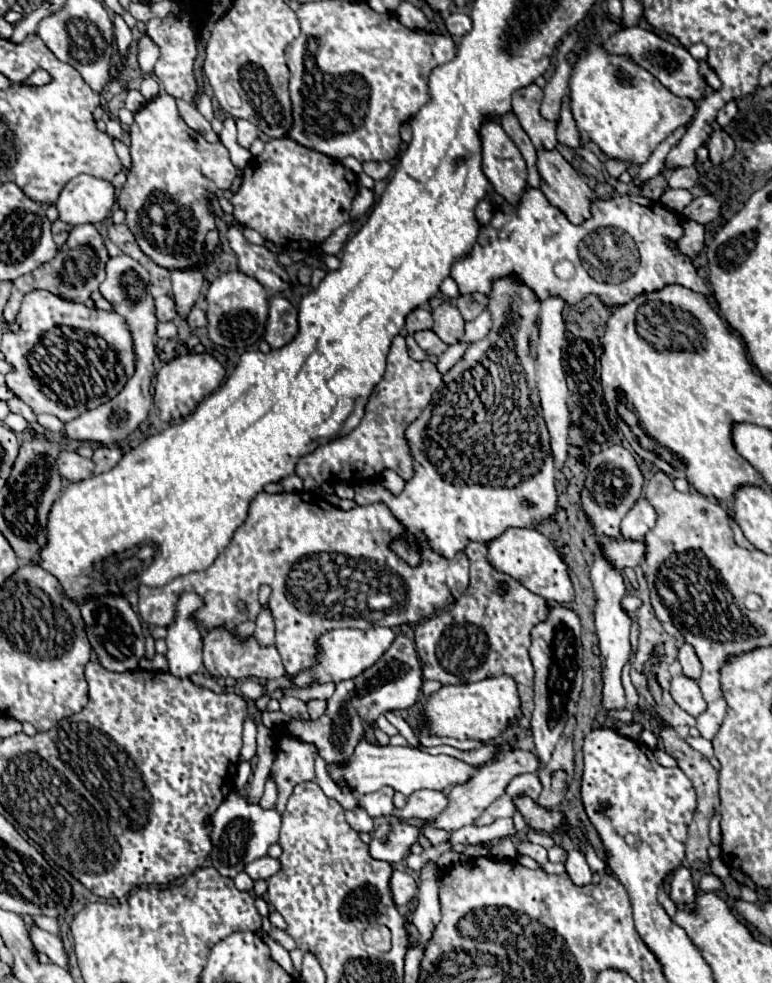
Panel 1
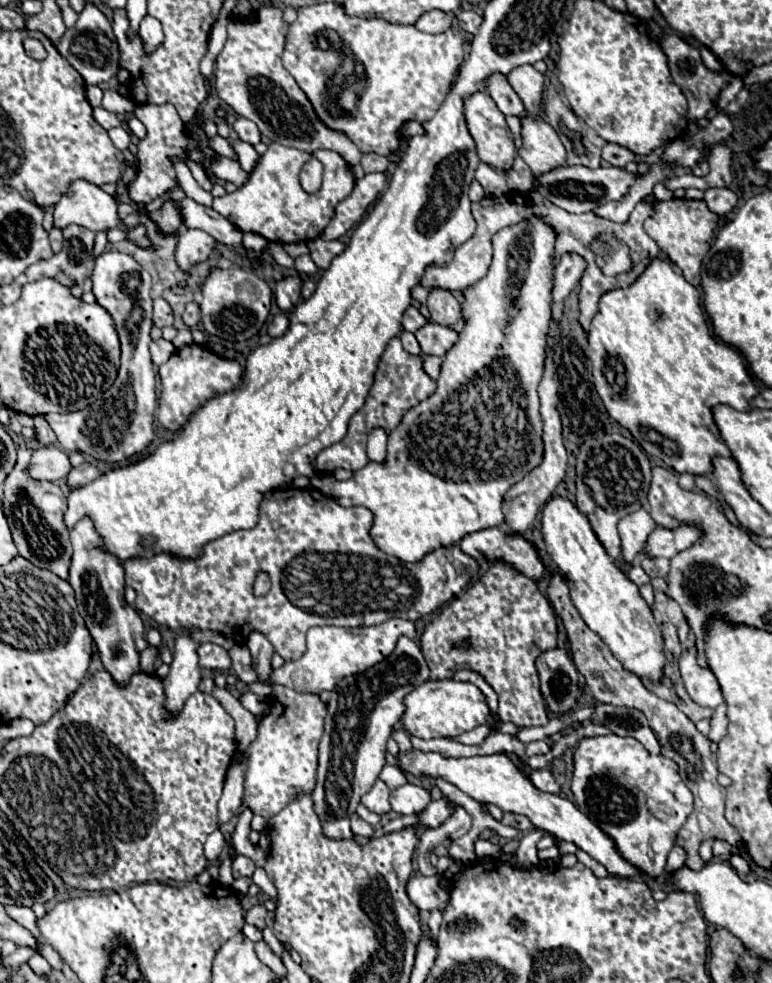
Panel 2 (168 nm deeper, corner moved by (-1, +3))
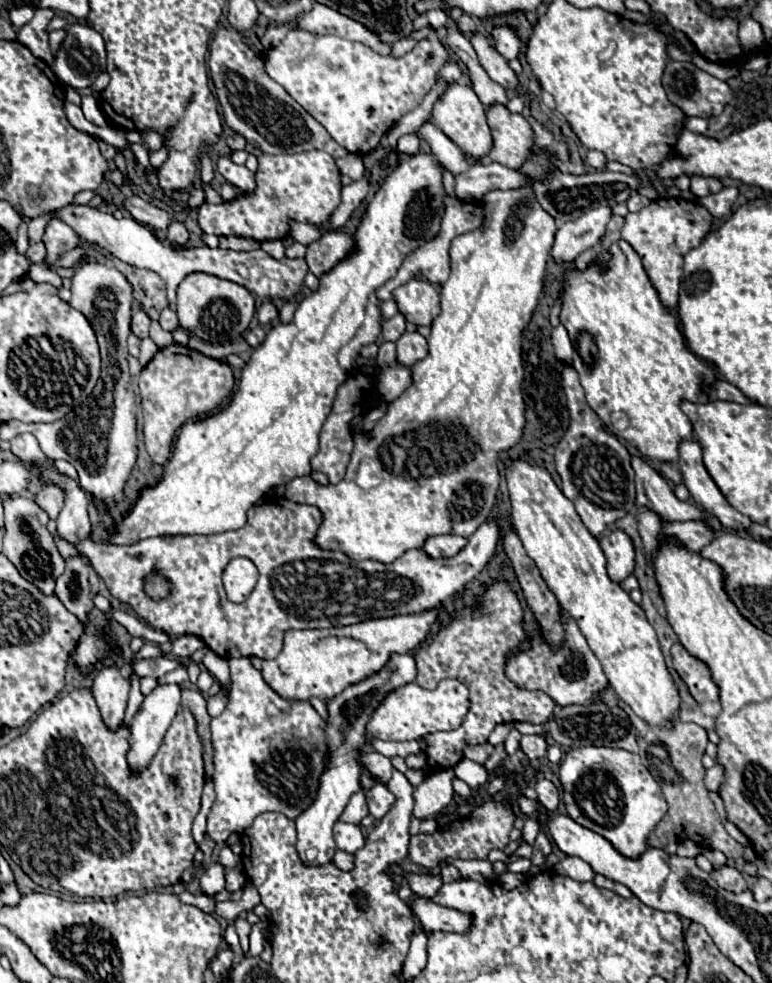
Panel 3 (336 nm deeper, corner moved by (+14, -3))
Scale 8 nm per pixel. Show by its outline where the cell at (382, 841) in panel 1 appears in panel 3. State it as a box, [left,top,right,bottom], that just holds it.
[521,735,547,765]

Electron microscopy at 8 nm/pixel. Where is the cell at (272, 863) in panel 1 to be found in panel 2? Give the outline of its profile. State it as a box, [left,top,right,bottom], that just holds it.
[232,855,256,877]

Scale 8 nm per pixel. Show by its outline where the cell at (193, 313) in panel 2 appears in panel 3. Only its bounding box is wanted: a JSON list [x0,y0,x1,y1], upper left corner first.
[159,309,179,331]

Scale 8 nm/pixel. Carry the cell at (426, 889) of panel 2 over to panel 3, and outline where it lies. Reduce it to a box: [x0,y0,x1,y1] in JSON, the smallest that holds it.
[413,897,473,933]

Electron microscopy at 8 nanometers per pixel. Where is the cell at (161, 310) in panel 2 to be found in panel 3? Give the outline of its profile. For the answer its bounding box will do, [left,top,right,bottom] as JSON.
[131,311,151,339]

